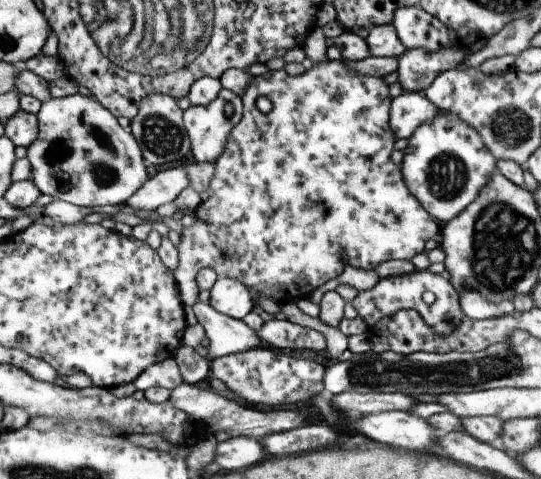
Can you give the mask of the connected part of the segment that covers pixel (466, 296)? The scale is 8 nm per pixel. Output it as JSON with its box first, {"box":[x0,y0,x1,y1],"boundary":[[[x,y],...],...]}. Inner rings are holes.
{"box":[458,290,515,320],"boundary":[[[463,290],[458,296],[461,310],[471,320],[499,318],[499,316],[507,316],[515,312],[513,302],[502,300],[499,304],[493,304],[485,296],[481,296],[477,290]]]}

